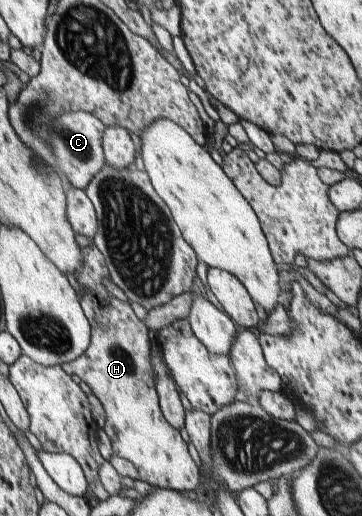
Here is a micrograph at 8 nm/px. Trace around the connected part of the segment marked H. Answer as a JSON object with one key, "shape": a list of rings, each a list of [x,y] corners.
{"shape":[[[90,242],[90,246],[86,246],[83,251],[83,267],[81,267],[75,273],[76,279],[80,286],[82,286],[82,293],[80,294],[80,304],[82,304],[82,309],[86,318],[89,319],[89,324],[91,327],[91,340],[89,343],[89,348],[84,352],[84,355],[81,355],[77,360],[74,360],[70,363],[65,363],[61,365],[61,368],[66,370],[67,373],[70,373],[71,376],[76,376],[80,381],[84,381],[90,389],[92,389],[92,393],[98,400],[102,403],[104,407],[104,412],[106,413],[106,426],[104,426],[104,432],[110,438],[112,442],[112,449],[114,450],[114,454],[126,461],[132,462],[132,465],[138,470],[140,481],[147,482],[151,484],[153,487],[158,487],[160,489],[174,489],[175,491],[198,491],[201,492],[201,488],[203,483],[200,481],[201,472],[199,471],[198,466],[193,462],[191,456],[188,451],[188,441],[185,437],[185,433],[180,431],[170,425],[167,422],[167,418],[163,416],[162,406],[159,405],[159,396],[158,390],[155,388],[155,370],[154,365],[151,364],[151,342],[150,342],[150,330],[145,325],[145,322],[139,320],[134,313],[134,310],[131,308],[130,303],[124,303],[118,298],[115,298],[106,290],[106,286],[104,286],[104,278],[110,277],[109,269],[107,268],[106,258],[103,256],[103,253]]]}

